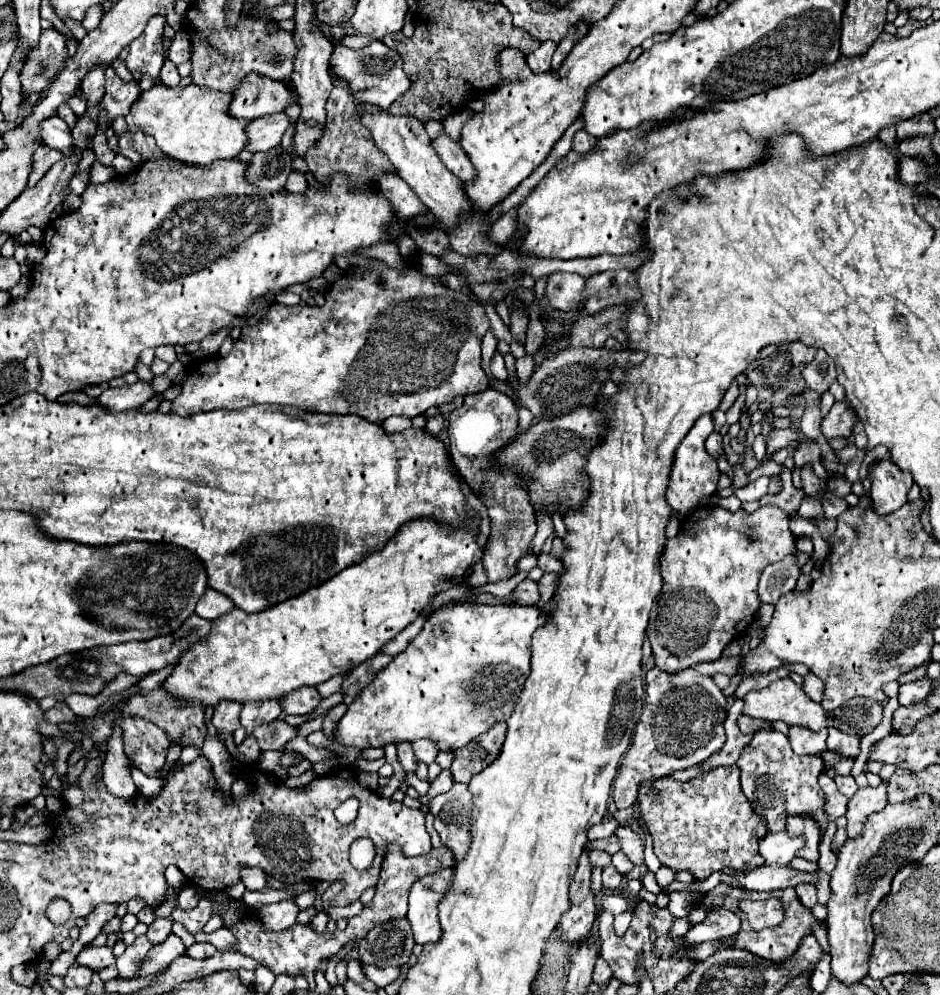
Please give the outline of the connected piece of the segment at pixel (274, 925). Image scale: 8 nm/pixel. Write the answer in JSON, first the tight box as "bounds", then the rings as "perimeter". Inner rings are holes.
{"bounds":[260,899,300,931],"perimeter":[[[292,899],[290,901],[280,901],[280,903],[272,903],[272,905],[264,905],[260,909],[260,919],[262,919],[264,929],[284,931],[284,929],[288,929],[296,923],[298,911],[300,909]]]}

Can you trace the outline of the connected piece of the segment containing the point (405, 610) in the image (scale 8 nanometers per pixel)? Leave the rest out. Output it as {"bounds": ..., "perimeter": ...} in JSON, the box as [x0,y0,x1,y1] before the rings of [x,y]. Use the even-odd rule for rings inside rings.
{"bounds":[162,517,484,707],"perimeter":[[[430,517],[406,521],[382,547],[382,551],[374,551],[360,563],[350,565],[324,585],[318,585],[300,597],[292,597],[292,601],[272,605],[264,609],[264,613],[250,615],[240,613],[240,609],[232,609],[212,621],[212,631],[206,641],[198,641],[192,651],[184,653],[162,687],[176,697],[204,701],[204,705],[210,707],[218,705],[222,699],[240,703],[282,699],[290,691],[320,685],[334,675],[342,675],[344,671],[350,671],[374,657],[408,623],[412,623],[438,593],[462,583],[468,567],[484,557],[484,549],[476,543],[476,535],[478,531],[470,527],[450,529]]]}

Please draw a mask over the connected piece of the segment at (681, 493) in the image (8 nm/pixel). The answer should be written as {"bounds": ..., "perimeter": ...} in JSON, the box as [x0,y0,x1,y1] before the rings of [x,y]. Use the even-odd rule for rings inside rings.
{"bounds":[666,415,720,515],"perimeter":[[[702,415],[694,427],[688,431],[688,435],[684,437],[684,441],[676,447],[676,455],[672,461],[672,469],[670,469],[670,481],[668,481],[668,491],[666,491],[666,501],[668,505],[678,513],[678,515],[688,515],[690,511],[694,511],[698,507],[698,501],[702,497],[712,497],[716,491],[716,483],[720,477],[718,465],[716,461],[708,455],[704,441],[706,437],[714,431],[712,425],[712,415]]]}

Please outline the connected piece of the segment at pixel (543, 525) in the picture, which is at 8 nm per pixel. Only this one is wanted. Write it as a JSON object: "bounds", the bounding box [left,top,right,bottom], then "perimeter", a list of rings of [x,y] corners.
{"bounds":[532,517,554,555],"perimeter":[[[536,517],[536,521],[538,521],[538,533],[536,533],[534,541],[532,541],[532,547],[534,547],[534,555],[538,555],[538,551],[540,551],[542,543],[544,543],[544,541],[546,541],[550,535],[554,535],[552,517]]]}

